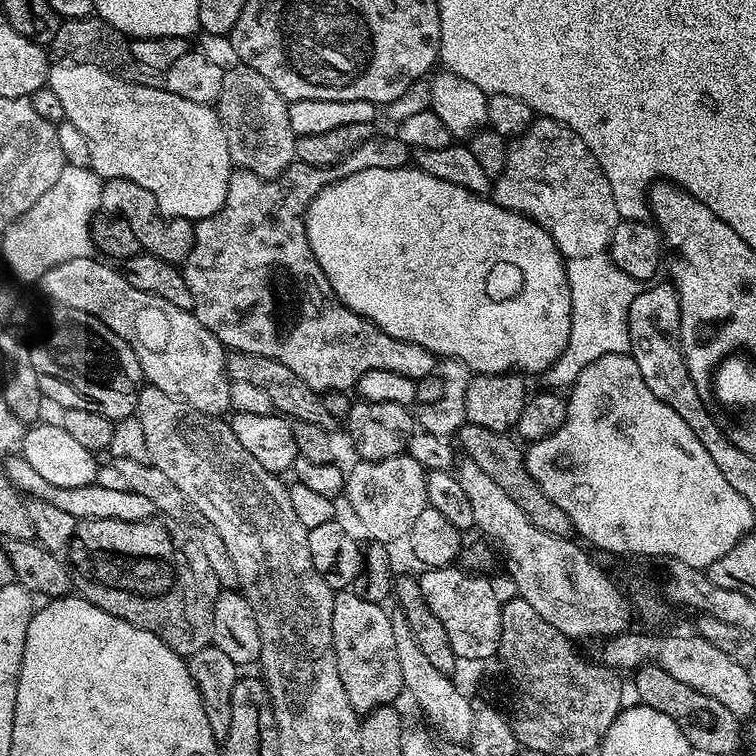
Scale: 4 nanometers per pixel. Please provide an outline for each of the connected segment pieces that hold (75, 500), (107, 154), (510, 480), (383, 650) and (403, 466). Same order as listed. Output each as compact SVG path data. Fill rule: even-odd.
M13 454L6 461L6 475L15 488L19 488L21 493L37 500L45 500L54 506L59 506L61 510L66 510L76 521L97 520L98 518L114 518L122 522L138 522L139 520L151 520L157 515L154 502L150 498L145 498L143 494L134 494L131 490L109 490L101 484L91 484L85 488L63 488L62 486L50 486L46 478L40 477L35 472L34 466L24 460L23 455Z
M71 62L53 63L48 70L46 87L58 94L64 118L86 134L86 142L90 142L90 167L101 180L126 178L138 182L138 186L146 186L146 190L154 194L165 218L195 222L220 211L226 202L234 165L226 130L215 107L190 102L190 98L178 98L178 94L170 94L163 86L151 88L134 84L131 79L107 72L105 68Z
M466 423L460 427L458 444L459 440L464 447L463 455L475 462L482 470L482 474L487 474L491 480L498 482L498 486L502 486L502 490L506 490L506 494L510 494L510 498L518 505L518 510L522 510L522 514L526 514L526 518L530 518L530 522L534 522L538 530L546 530L546 534L555 536L571 537L573 535L574 529L566 510L554 506L554 502L550 502L550 498L542 494L538 482L530 478L526 470L524 452L519 448L521 445L508 432L495 432L486 430L486 426Z
M351 590L337 591L334 595L332 633L334 654L338 662L338 678L342 678L346 698L350 698L350 706L357 714L367 714L387 704L395 705L400 692L402 696L405 691L402 666L398 666L398 646L394 642L394 626L389 609L386 609L384 604L366 602L366 598L358 598L358 594Z
M401 454L385 460L360 460L346 472L343 499L348 499L352 512L372 542L391 545L392 540L403 541L414 518L428 507L426 482L428 472L413 456Z

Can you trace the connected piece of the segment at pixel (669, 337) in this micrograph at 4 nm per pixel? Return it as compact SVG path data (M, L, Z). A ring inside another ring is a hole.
M671 283L644 286L638 294L629 310L629 334L630 334L630 354L634 362L638 362L638 370L642 370L642 378L646 378L646 386L654 390L654 396L666 402L679 416L690 430L706 446L706 454L714 458L714 466L722 470L724 477L728 476L728 468L734 468L734 452L738 454L740 448L736 445L731 435L716 425L714 417L708 413L705 397L698 394L690 374L686 370L684 361L684 351L678 346L673 346L679 341L680 334L680 299L675 287Z

